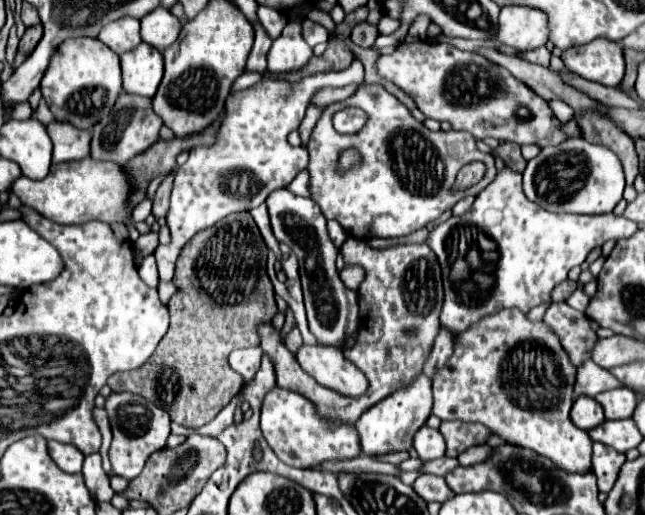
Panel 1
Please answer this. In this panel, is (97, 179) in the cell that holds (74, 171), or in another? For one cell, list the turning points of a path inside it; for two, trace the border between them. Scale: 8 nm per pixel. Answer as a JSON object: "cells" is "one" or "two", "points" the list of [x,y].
{"cells":"one","points":[[84,185]]}

